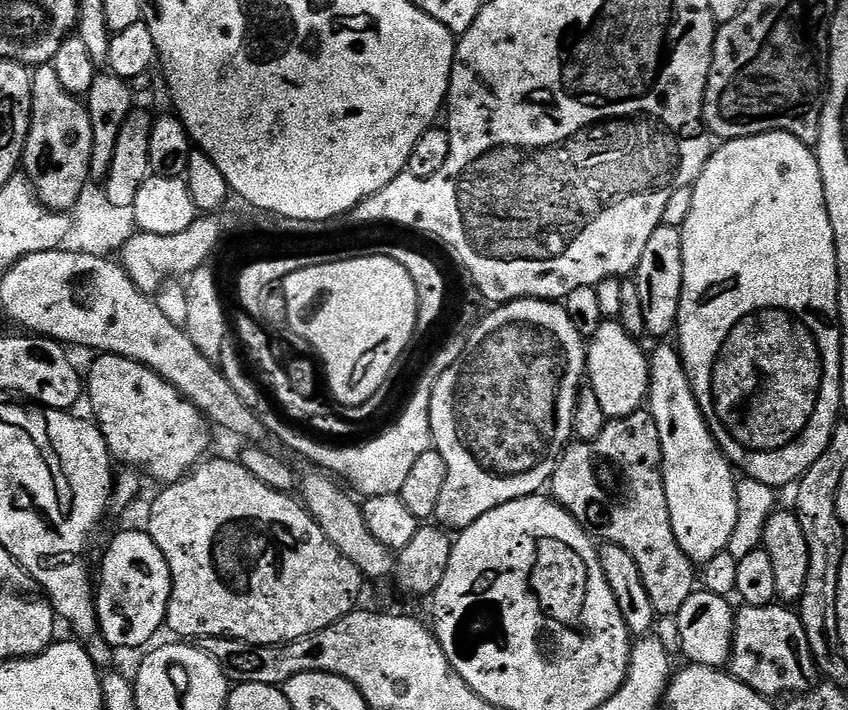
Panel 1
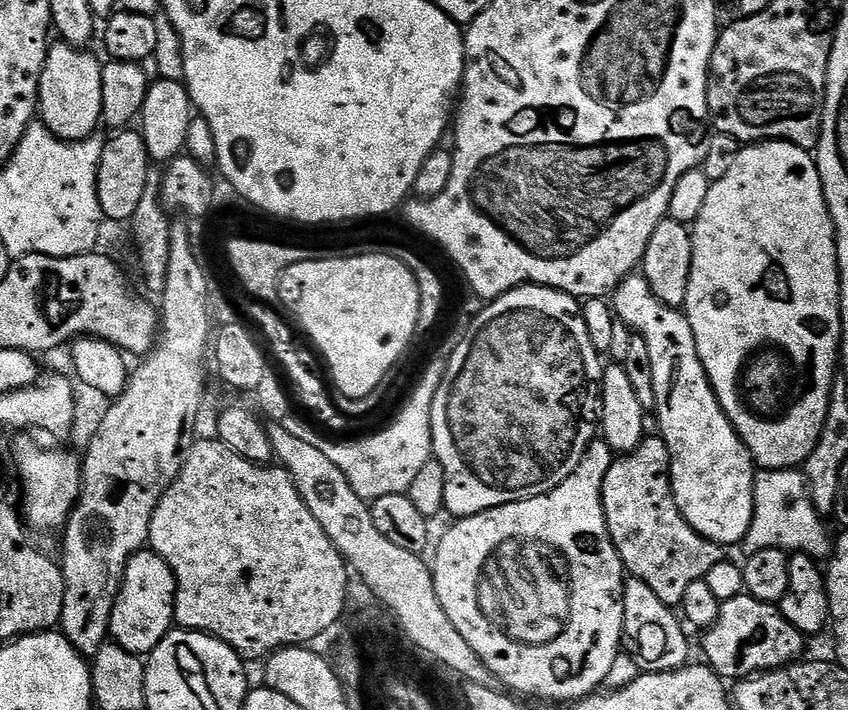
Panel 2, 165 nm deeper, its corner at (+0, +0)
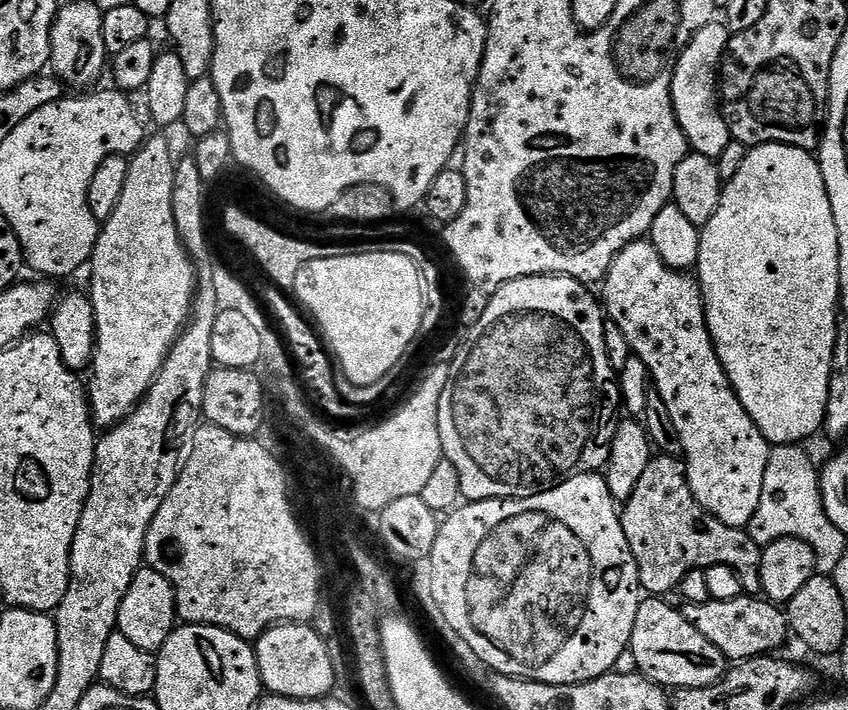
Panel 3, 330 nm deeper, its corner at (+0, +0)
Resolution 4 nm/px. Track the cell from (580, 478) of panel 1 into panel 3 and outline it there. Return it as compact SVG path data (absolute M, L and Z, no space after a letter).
M663 454L653 455L652 460L646 466L642 478L638 478L638 486L634 486L634 494L630 494L630 498L623 501L622 511L620 512L620 521L622 522L622 530L626 534L626 542L630 542L630 550L634 554L634 562L638 562L638 574L640 575L640 587L645 593L651 594L656 598L664 598L669 594L667 592L675 593L680 587L682 578L686 578L686 574L690 574L690 570L695 568L709 568L715 564L728 564L736 569L736 573L742 578L742 586L745 593L756 594L760 592L760 567L762 566L762 548L754 542L751 531L742 528L731 528L726 526L726 522L722 522L709 512L705 512L704 508L698 501L692 497L690 490L690 482L688 481L688 469L683 459L674 456L665 456Z

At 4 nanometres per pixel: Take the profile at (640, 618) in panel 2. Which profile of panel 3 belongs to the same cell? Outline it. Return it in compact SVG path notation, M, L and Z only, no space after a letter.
M644 598L638 606L638 616L634 618L634 630L632 631L632 642L630 645L630 660L637 664L639 675L648 677L653 684L663 686L668 690L679 690L682 688L705 688L711 684L716 684L724 677L725 672L730 667L730 662L706 638L697 628L690 626L690 622L684 616L679 607L671 608L669 601L664 598Z

